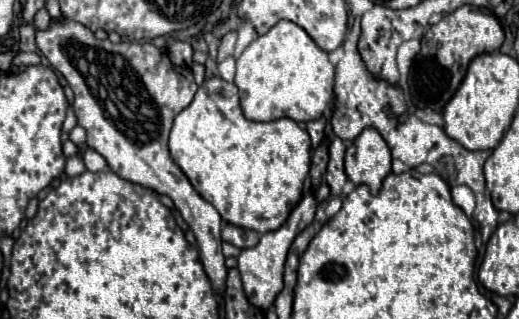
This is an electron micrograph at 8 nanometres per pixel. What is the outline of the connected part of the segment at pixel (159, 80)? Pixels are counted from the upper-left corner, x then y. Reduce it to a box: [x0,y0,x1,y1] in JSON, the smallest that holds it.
[36,18,226,294]

